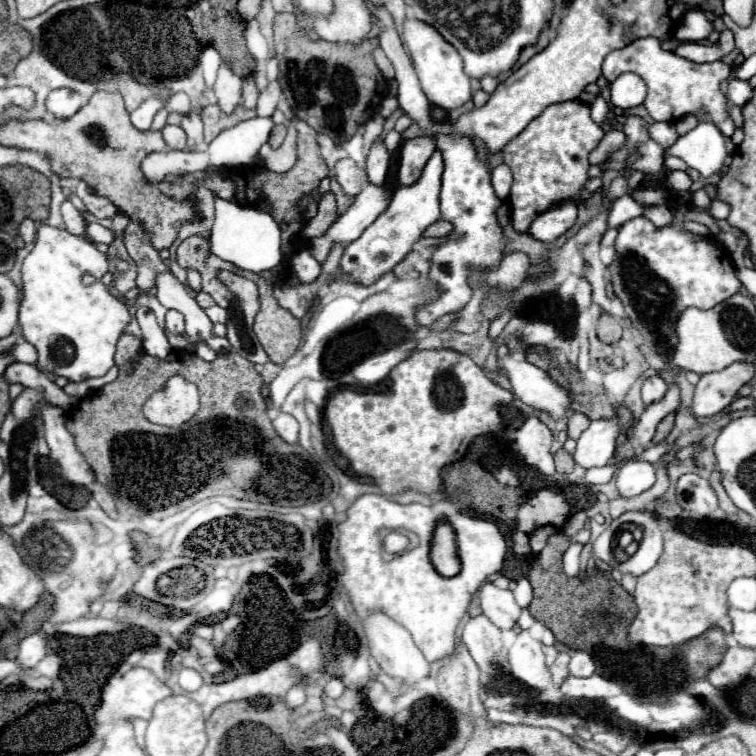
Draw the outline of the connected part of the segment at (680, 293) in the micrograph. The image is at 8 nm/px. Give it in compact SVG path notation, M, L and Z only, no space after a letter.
M686 205L676 207L672 223L662 229L654 227L646 217L624 223L616 237L616 259L608 267L614 293L622 299L628 319L642 333L652 353L666 363L670 363L670 349L678 341L672 327L676 317L686 307L712 309L740 289L734 265L728 259L730 253L708 237L694 235L680 227L686 211Z

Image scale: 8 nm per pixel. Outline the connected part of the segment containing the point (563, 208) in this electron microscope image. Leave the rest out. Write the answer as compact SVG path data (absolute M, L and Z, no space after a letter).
M560 203L546 213L538 215L530 225L530 235L538 241L552 243L560 235L564 235L576 221L576 205L574 203Z

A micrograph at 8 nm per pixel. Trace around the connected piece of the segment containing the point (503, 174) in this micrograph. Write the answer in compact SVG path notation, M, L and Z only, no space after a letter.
M504 163L498 165L494 171L492 171L492 187L494 187L494 193L500 201L506 201L508 195L510 195L510 187L512 187L512 171L510 167L506 167Z

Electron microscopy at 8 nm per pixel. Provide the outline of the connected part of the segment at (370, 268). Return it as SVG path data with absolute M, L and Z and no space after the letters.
M434 151L432 157L428 159L426 167L422 169L420 179L414 185L398 187L390 207L356 241L346 245L340 267L352 283L372 285L384 273L392 271L412 251L414 243L424 237L424 231L442 217L442 213L440 213L442 171L444 171L442 153Z

